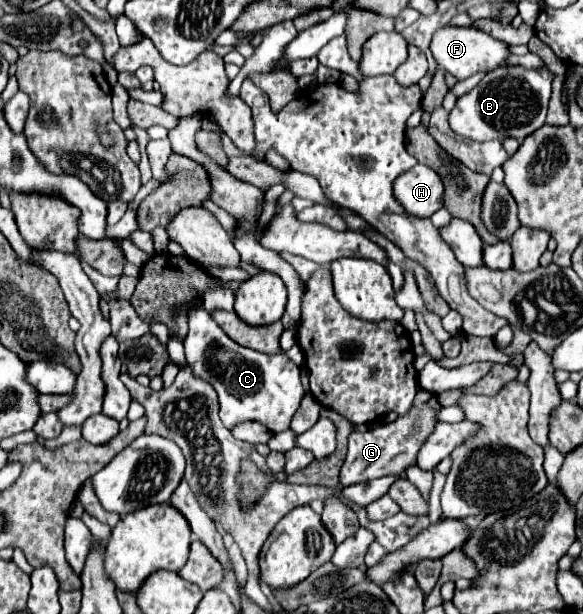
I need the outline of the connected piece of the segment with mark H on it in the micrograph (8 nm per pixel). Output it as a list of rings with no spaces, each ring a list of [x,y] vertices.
[[[416,164],[412,170],[394,180],[394,198],[416,218],[430,218],[436,210],[440,210],[442,194],[444,186],[440,176],[424,164]]]

